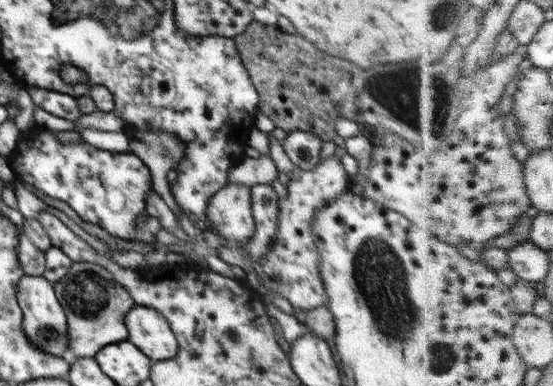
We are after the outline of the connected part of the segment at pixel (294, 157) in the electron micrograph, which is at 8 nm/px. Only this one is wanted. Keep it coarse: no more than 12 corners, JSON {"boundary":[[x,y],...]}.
{"boundary":[[296,129],[280,138],[294,167],[321,161],[323,141]]}

